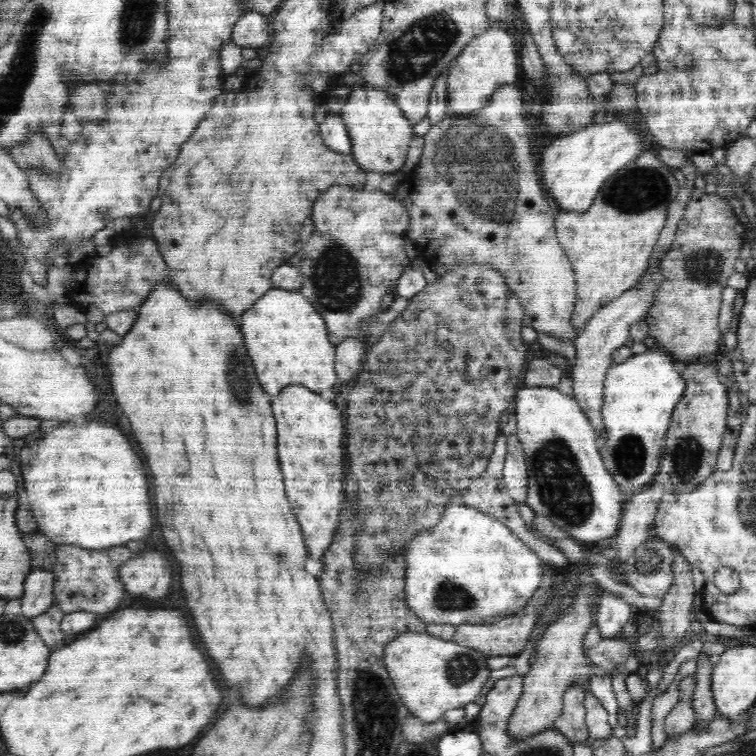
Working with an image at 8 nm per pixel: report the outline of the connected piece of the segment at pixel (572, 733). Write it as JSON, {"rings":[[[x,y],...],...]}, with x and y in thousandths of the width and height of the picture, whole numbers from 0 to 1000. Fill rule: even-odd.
{"rings":[[[759,905],[751,914],[746,914],[745,940],[735,951],[733,963],[738,964],[751,979],[759,984],[775,985],[780,979],[780,970],[775,960],[775,938],[772,934],[774,913],[771,905]]]}

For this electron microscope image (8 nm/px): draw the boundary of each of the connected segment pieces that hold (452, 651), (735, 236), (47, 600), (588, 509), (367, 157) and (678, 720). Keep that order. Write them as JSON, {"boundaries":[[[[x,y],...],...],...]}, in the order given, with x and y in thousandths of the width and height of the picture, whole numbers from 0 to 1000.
{"boundaries":[[[[563,836],[528,839],[509,852],[507,862],[507,881],[532,929],[558,955],[582,952],[590,939],[626,929],[649,894],[643,872],[635,861],[608,854],[601,847],[574,844]]],[[[919,249],[896,299],[893,316],[872,349],[877,370],[852,422],[858,429],[858,444],[892,476],[913,479],[956,460],[950,433],[955,384],[972,360],[971,347],[978,341],[987,312],[987,302],[974,284],[960,263]]],[[[44,751],[32,771],[32,787],[26,791],[29,811],[37,817],[65,807],[73,795],[70,778],[73,762],[67,754]]],[[[688,511],[681,519],[679,538],[684,573],[671,577],[671,602],[665,619],[668,646],[680,664],[694,664],[709,681],[725,684],[735,697],[746,700],[757,713],[790,718],[796,712],[812,710],[820,696],[823,651],[800,622],[792,599],[788,567],[783,566],[759,522],[731,511]]],[[[474,111],[450,147],[447,152],[454,157],[466,189],[464,204],[476,222],[505,231],[528,229],[537,214],[548,176],[546,165],[525,142],[520,127],[500,116]]],[[[913,893],[897,905],[897,930],[880,948],[880,968],[882,976],[894,976],[910,966],[915,966],[919,955],[917,950],[915,922],[919,894]]]]}

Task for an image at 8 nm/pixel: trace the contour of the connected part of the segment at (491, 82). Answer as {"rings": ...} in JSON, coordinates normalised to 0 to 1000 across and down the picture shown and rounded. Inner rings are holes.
{"rings":[[[648,34],[630,52],[624,52],[614,67],[591,91],[591,142],[597,151],[619,153],[643,142],[663,112],[681,114],[685,106],[687,73],[677,52],[677,42]]]}

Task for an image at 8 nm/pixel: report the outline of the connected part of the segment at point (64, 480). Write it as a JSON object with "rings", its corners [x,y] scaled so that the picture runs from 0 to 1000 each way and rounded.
{"rings":[[[82,560],[50,582],[48,595],[56,595],[50,606],[40,590],[29,593],[26,608],[45,614],[40,622],[32,622],[32,638],[40,648],[40,661],[50,667],[42,672],[48,693],[66,716],[77,722],[130,728],[169,714],[185,714],[201,704],[204,685],[190,614],[172,593],[172,582],[156,571],[153,563]]]}

